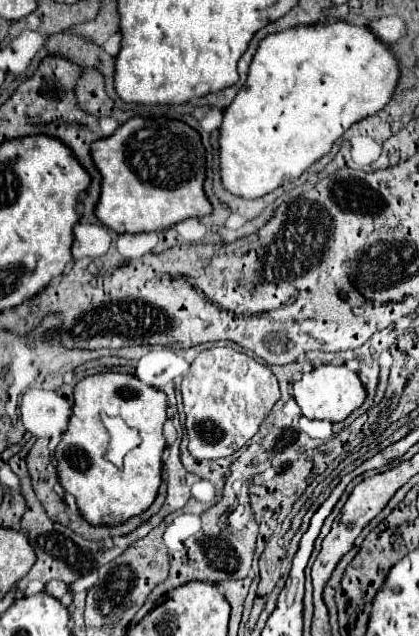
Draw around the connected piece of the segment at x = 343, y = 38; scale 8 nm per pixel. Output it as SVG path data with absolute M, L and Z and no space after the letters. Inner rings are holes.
M338 20L330 24L294 26L266 36L254 54L244 88L224 110L224 122L220 126L224 188L242 198L260 198L282 184L294 182L332 150L344 130L378 114L392 100L392 90L396 90L398 78L400 68L396 56L370 26Z

